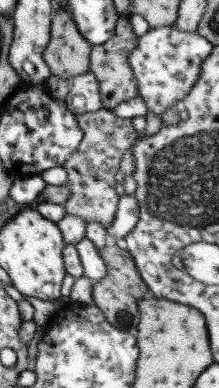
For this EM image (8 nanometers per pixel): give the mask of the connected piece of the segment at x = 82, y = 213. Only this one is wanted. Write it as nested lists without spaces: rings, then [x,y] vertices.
[[[104,108],[97,112],[78,114],[76,119],[78,128],[82,130],[82,141],[63,164],[67,172],[64,185],[71,190],[70,199],[63,205],[64,212],[82,218],[87,224],[92,221],[101,222],[108,230],[119,204],[119,195],[114,187],[116,172],[122,162],[122,156],[135,144],[140,133],[136,132],[130,119],[118,118]]]

